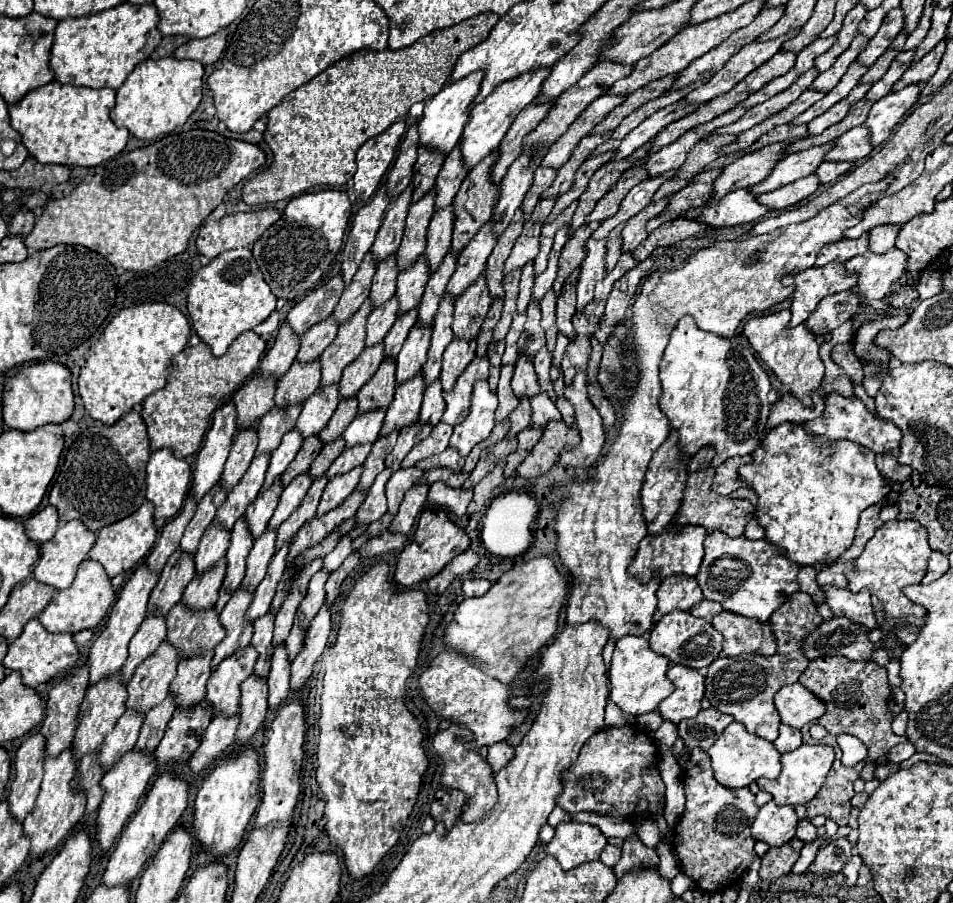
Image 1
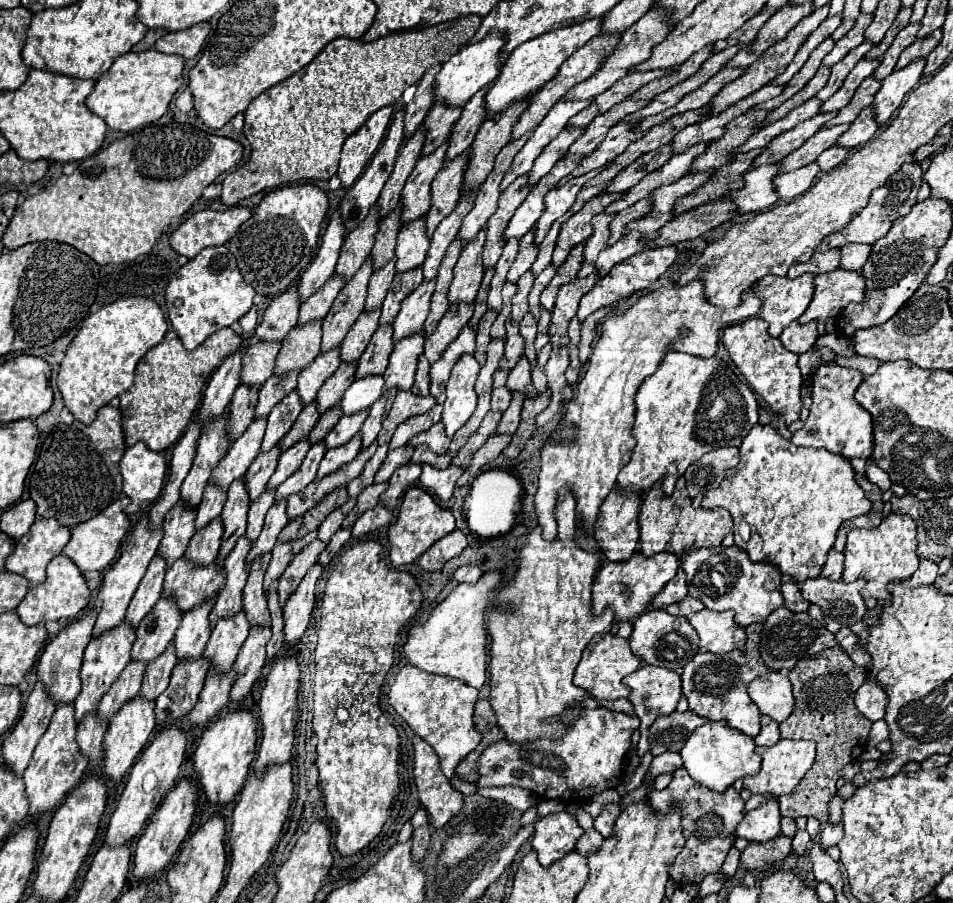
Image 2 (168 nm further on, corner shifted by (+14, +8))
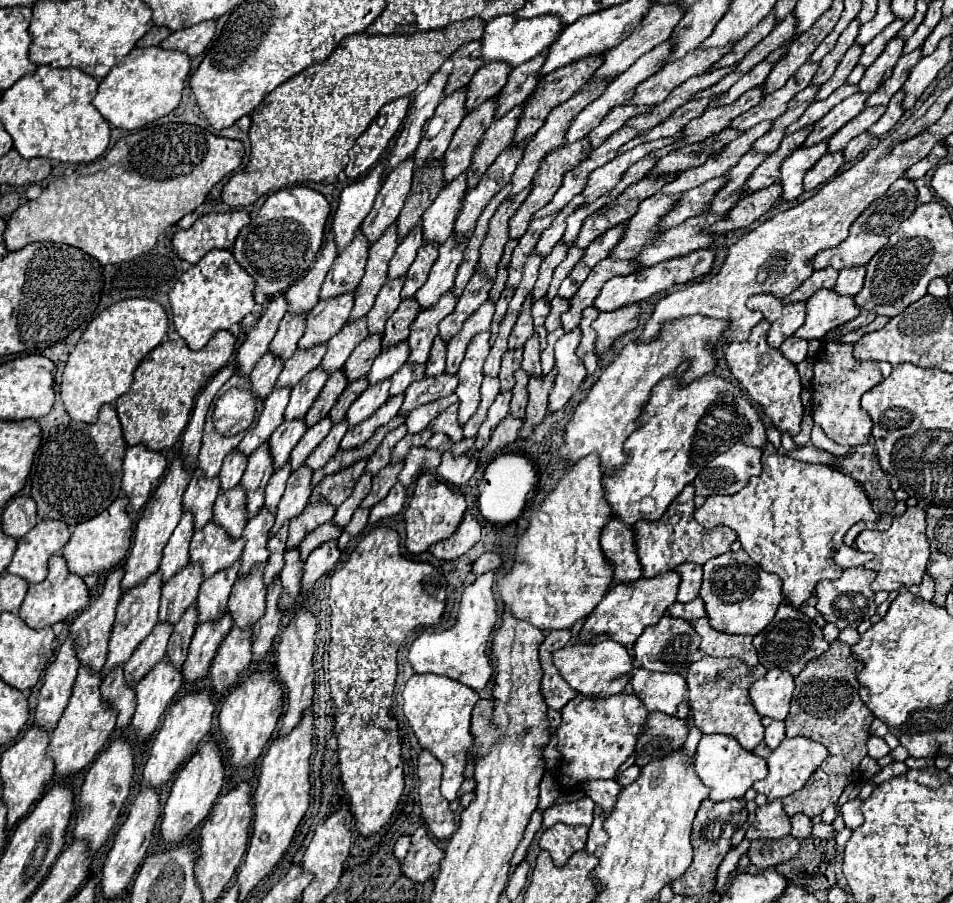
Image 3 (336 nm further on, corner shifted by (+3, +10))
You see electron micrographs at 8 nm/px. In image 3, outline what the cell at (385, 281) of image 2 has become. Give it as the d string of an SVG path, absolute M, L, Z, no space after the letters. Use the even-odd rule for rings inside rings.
M418 221L412 231L402 239L402 243L398 245L392 261L390 261L390 269L388 269L388 277L400 277L408 271L408 267L414 263L416 259L416 251L422 245L422 221Z

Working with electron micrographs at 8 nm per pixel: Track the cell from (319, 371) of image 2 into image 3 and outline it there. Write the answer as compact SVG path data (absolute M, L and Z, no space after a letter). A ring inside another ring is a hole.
M360 317L356 321L348 321L330 341L328 341L328 351L322 359L322 367L332 373L344 367L346 359L354 351L354 347L368 337L368 327L366 327L366 317Z

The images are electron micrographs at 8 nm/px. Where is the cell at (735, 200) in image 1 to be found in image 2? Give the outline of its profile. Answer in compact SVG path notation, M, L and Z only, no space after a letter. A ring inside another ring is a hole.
M759 167L757 171L749 171L743 175L743 187L737 191L727 191L723 199L733 201L737 205L737 213L755 213L763 211L779 201L773 191L773 177L777 175L777 167Z

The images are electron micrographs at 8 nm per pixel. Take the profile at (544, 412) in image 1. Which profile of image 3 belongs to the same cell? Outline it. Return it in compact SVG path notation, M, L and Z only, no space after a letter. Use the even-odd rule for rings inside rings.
M534 333L526 343L524 343L524 361L522 369L534 375L534 369L540 367L540 345L538 345L538 335Z

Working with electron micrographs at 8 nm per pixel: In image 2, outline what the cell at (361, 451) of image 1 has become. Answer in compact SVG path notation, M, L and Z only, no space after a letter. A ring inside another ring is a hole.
M363 411L361 415L351 415L351 417L341 417L339 423L333 427L333 431L323 439L325 443L325 449L337 449L345 443L351 441L353 435L359 433L363 421L367 417L367 411Z

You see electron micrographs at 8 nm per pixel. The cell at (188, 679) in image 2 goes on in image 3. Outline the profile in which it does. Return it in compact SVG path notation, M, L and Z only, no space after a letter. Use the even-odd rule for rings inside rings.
M226 611L224 617L220 617L218 621L204 621L200 623L200 627L196 627L192 643L188 647L188 657L182 665L186 683L202 679L208 673L210 661L216 655L216 649L220 647L220 641L226 637L230 625L232 615Z

